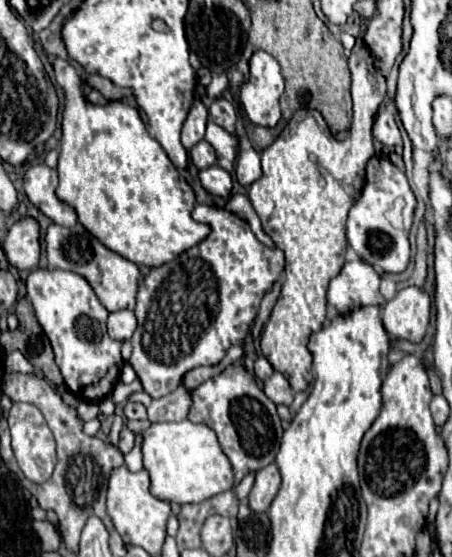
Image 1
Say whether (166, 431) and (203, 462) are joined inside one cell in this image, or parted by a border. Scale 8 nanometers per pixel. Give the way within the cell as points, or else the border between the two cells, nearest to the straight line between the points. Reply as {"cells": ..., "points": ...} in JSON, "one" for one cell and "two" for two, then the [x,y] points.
{"cells":"one","points":[[185,458]]}

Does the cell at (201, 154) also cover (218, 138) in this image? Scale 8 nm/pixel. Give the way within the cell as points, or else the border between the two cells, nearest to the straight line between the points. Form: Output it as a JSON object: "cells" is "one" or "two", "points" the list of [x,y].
{"cells":"two","points":[[204,139],[207,140],[207,142],[209,142],[211,146],[213,146],[214,151],[216,152],[216,165]]}

